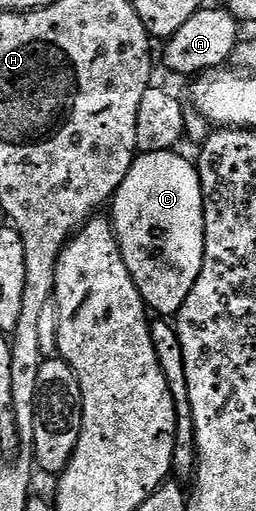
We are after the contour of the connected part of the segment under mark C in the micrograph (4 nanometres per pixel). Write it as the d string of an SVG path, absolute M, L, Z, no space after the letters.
M176 150L140 154L133 160L130 172L126 172L126 180L112 195L111 206L110 221L116 230L116 243L138 292L144 297L145 307L152 312L157 310L155 313L160 316L175 316L186 304L204 259L204 197L196 162L183 158Z

